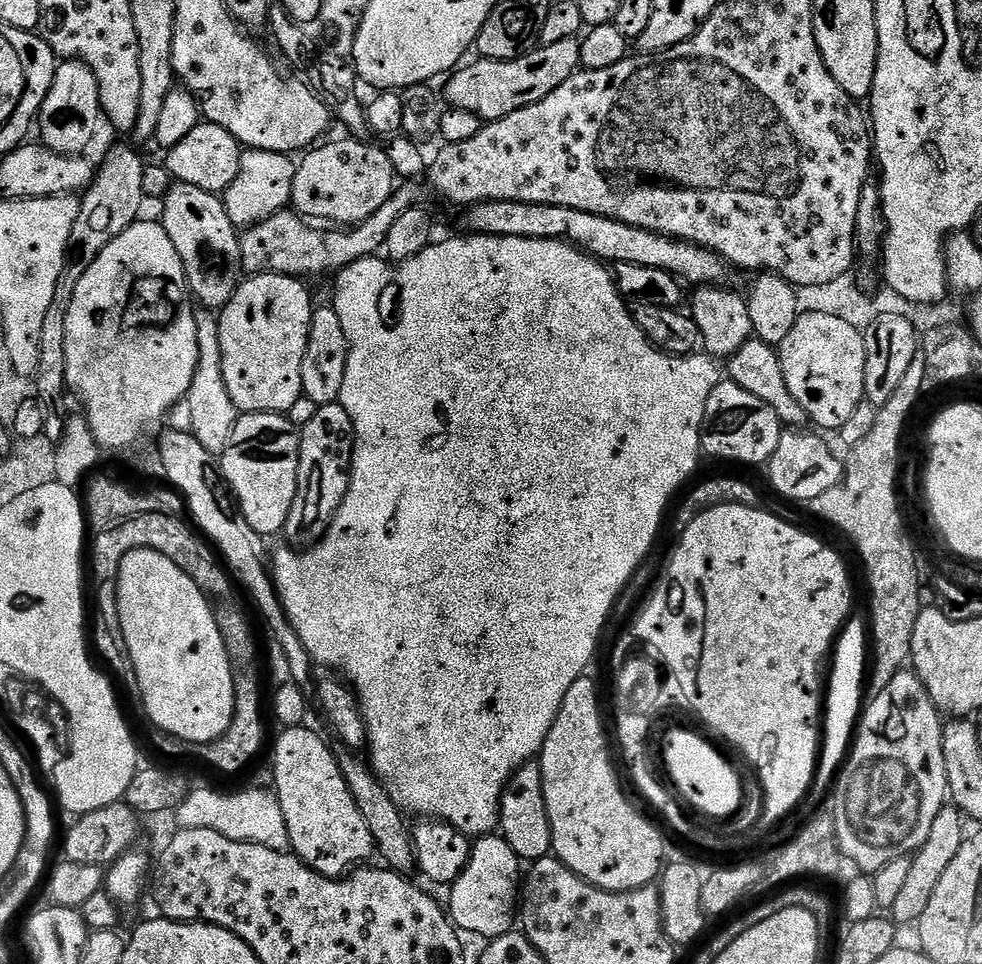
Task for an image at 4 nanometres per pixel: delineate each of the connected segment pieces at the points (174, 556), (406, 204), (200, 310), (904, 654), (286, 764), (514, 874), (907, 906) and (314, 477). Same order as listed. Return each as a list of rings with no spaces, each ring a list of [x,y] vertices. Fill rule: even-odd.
[[[163,512],[142,513],[121,519],[113,528],[95,533],[90,540],[91,575],[93,572],[96,576],[104,576],[100,578],[114,578],[122,566],[122,558],[126,558],[130,550],[145,548],[158,554],[166,554],[166,558],[170,558],[170,562],[174,562],[174,566],[181,568],[187,576],[199,578],[202,581],[204,595],[219,602],[220,588],[224,588],[224,584],[234,584],[234,581],[218,559],[217,553],[187,523],[184,525],[184,522],[181,517],[167,516]]]
[[[397,187],[392,197],[366,222],[349,227],[347,230],[332,230],[324,233],[323,227],[309,222],[295,210],[276,212],[270,218],[253,224],[240,236],[240,263],[245,273],[261,276],[267,272],[309,278],[323,272],[335,274],[367,256],[377,255],[385,247],[387,235],[394,222],[408,208],[417,203],[416,192],[412,188]]]
[[[200,306],[196,308],[195,321],[198,327],[198,364],[195,366],[194,379],[185,400],[193,417],[192,435],[198,438],[198,442],[202,443],[212,456],[218,458],[225,450],[225,444],[229,441],[240,413],[234,406],[233,399],[226,390],[225,379],[222,377],[219,319],[211,309]]]
[[[918,354],[914,362],[910,362],[910,370],[906,370],[890,402],[878,409],[870,434],[866,434],[866,438],[862,438],[862,442],[858,442],[858,446],[847,453],[844,479],[840,485],[810,504],[814,515],[829,520],[856,543],[864,559],[864,568],[868,571],[868,588],[872,591],[870,648],[873,653],[876,651],[876,665],[873,663],[870,668],[872,696],[882,694],[882,690],[894,682],[896,675],[905,671],[912,655],[914,626],[922,611],[919,606],[919,574],[916,565],[918,552],[912,549],[912,540],[900,517],[896,475],[900,472],[900,439],[904,436],[904,423],[923,388],[926,388],[926,362],[923,355]]]
[[[301,726],[298,728],[285,728],[279,733],[281,736],[276,740],[276,749],[272,752],[272,772],[276,775],[276,788],[274,787],[274,795],[278,798],[278,802],[282,806],[282,818],[286,818],[286,830],[288,831],[288,843],[291,851],[299,856],[300,860],[307,864],[318,874],[329,878],[340,878],[349,870],[355,869],[357,866],[363,865],[376,852],[376,843],[370,834],[370,826],[366,826],[366,818],[362,818],[362,810],[358,810],[358,806],[352,797],[350,786],[346,786],[346,778],[340,769],[340,762],[337,753],[332,753],[328,749],[328,744],[316,732],[311,732],[308,726]]]
[[[499,834],[481,836],[471,845],[468,865],[450,885],[446,908],[461,933],[473,932],[485,941],[513,931],[518,916],[518,897],[522,892],[522,861]],[[513,920],[513,924],[512,924]]]
[[[949,802],[942,810],[938,810],[938,815],[930,826],[930,838],[926,838],[926,842],[922,842],[920,849],[912,853],[910,875],[907,876],[902,891],[898,893],[898,898],[890,909],[890,915],[897,925],[915,925],[922,918],[922,914],[926,914],[926,905],[930,903],[930,897],[938,887],[938,881],[941,880],[942,874],[946,874],[950,862],[954,862],[958,850],[962,850],[962,842],[966,838],[964,823],[966,823],[966,817],[955,803]]]
[[[337,402],[321,404],[310,422],[299,429],[300,465],[298,466],[298,490],[290,518],[286,518],[282,536],[289,545],[303,550],[317,544],[327,534],[334,514],[346,498],[346,490],[352,473],[352,447],[354,426],[350,414]]]

